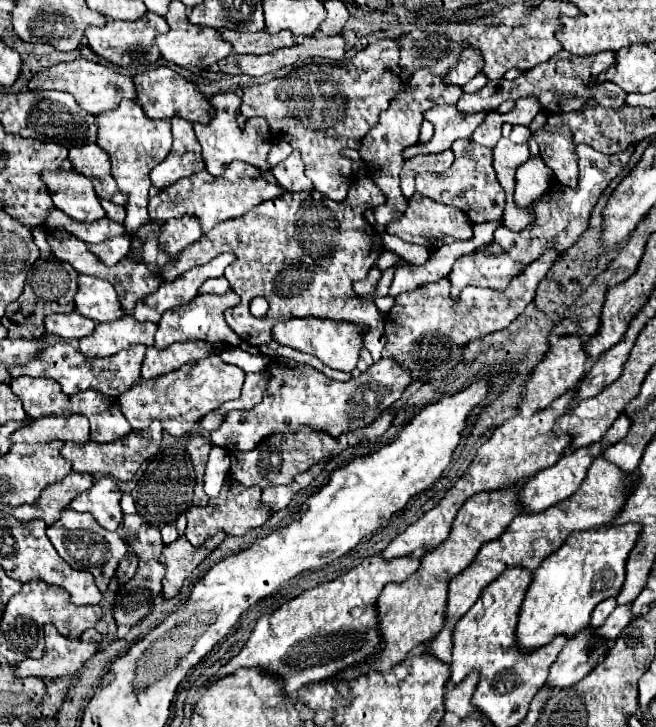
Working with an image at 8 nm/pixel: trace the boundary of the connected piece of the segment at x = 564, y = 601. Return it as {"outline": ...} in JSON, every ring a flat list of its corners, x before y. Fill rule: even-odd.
{"outline":[[636,523,602,525,572,533,558,551,546,557,546,561,534,571,534,581,522,603,516,629,520,649,538,649,550,643,556,635,566,635,572,639,576,631,588,627,594,607,600,601,620,593,626,575,626,561,638,537,640,525]]}

